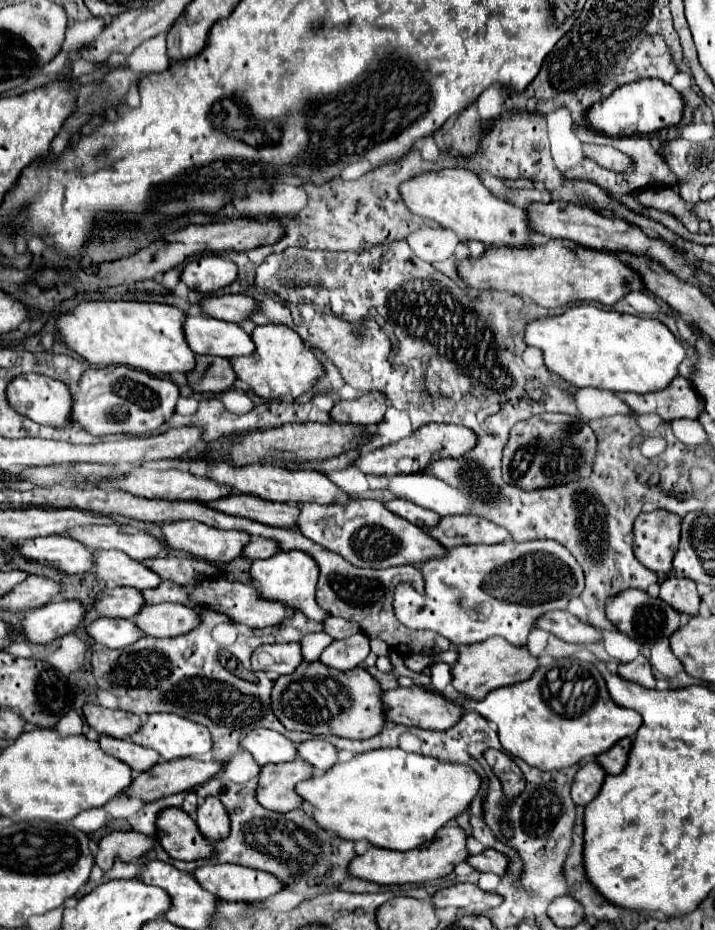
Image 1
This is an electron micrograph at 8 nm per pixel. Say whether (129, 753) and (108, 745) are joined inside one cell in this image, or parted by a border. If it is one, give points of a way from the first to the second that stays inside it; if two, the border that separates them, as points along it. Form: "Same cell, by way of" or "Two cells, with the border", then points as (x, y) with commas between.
Same cell, by way of (121, 745)

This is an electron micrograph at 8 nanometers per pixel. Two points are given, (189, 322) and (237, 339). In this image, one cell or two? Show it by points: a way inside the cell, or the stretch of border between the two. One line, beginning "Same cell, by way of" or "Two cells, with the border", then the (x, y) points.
Same cell, by way of (213, 327)

